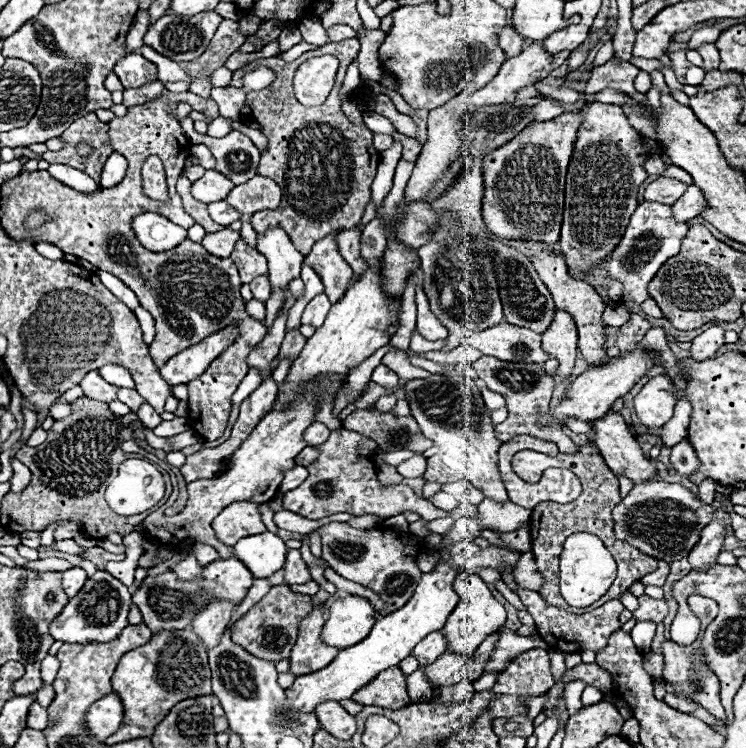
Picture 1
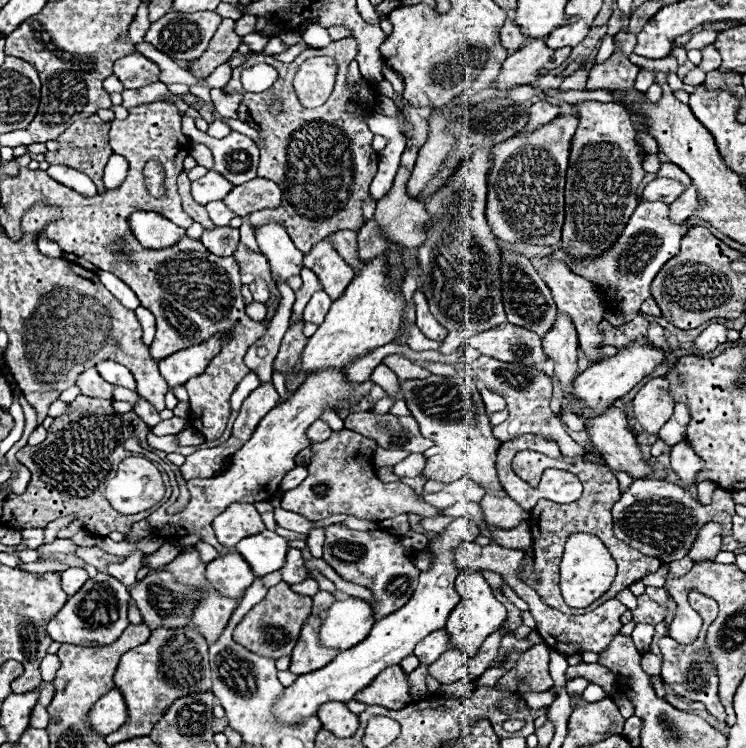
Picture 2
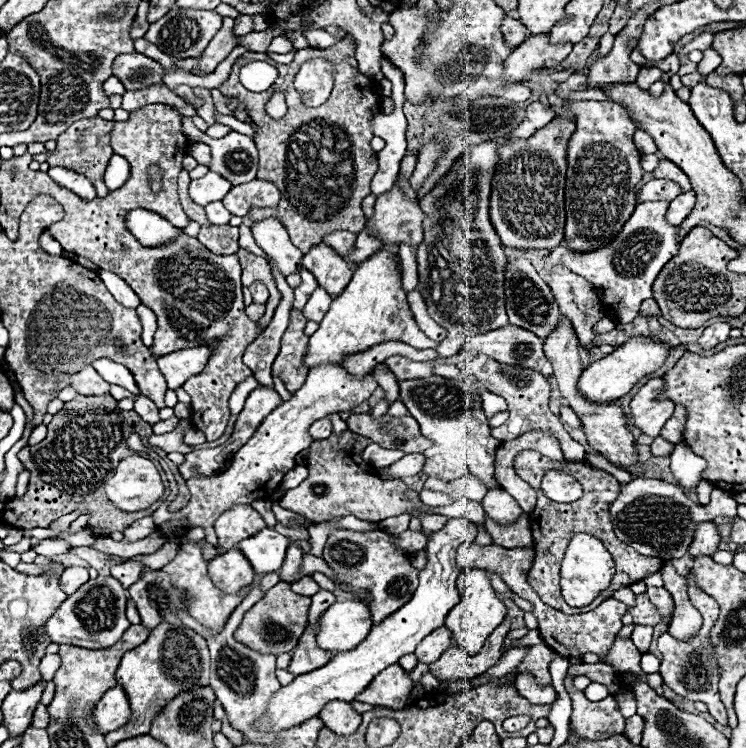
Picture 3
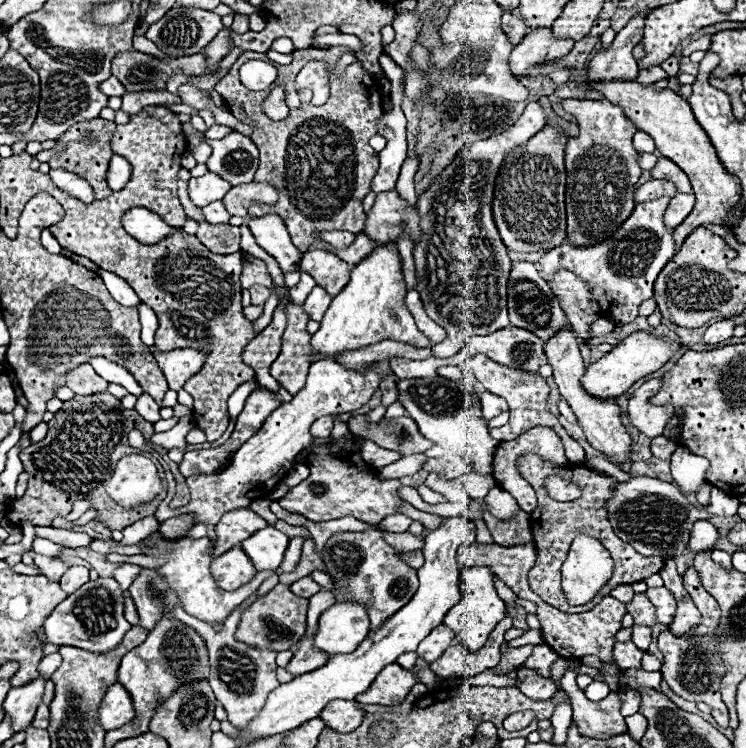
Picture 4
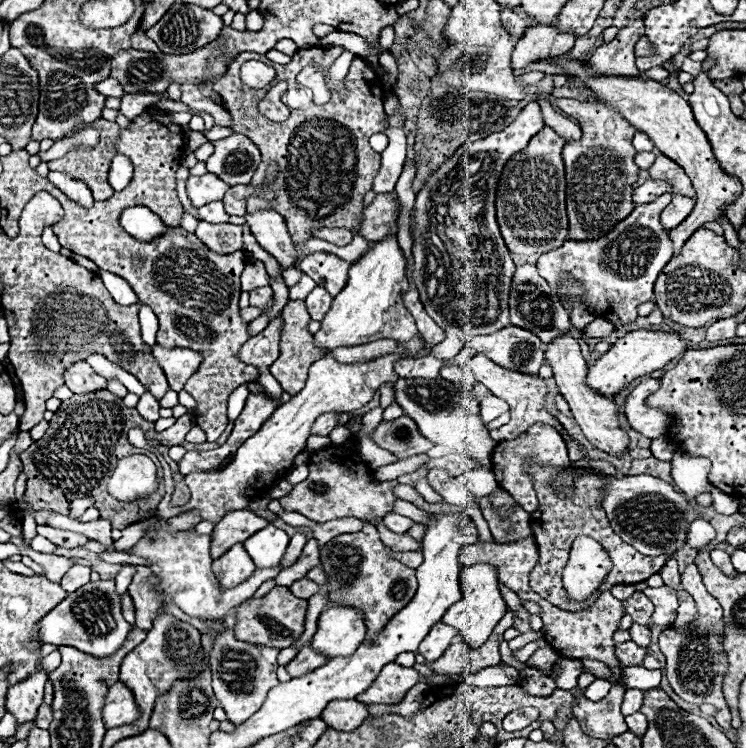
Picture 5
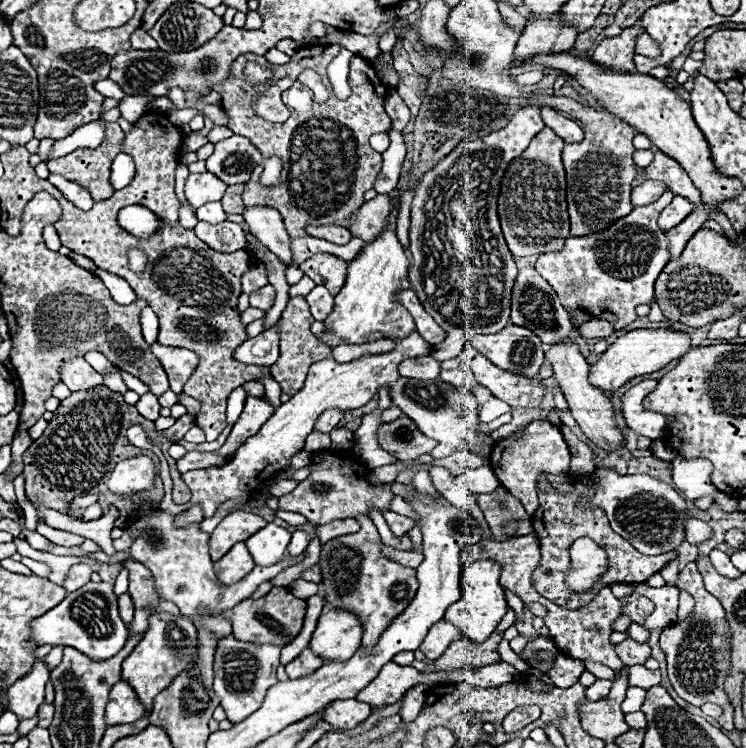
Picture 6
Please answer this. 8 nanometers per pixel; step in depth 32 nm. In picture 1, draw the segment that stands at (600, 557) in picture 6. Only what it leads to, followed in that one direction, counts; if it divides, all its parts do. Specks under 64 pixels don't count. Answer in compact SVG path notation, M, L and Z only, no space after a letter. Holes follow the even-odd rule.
M574 534L564 542L564 550L560 556L560 588L562 596L570 606L586 608L598 598L602 598L616 578L616 566L612 564L612 554L602 548L600 538Z

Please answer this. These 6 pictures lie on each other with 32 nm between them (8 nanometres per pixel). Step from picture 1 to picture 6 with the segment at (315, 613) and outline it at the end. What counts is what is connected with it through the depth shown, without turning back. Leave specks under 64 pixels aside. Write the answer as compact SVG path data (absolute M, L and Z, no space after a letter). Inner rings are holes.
M304 648L290 664L286 664L286 672L290 676L290 680L294 678L302 678L306 674L312 674L314 670L318 670L324 664L324 658L312 654L310 648Z

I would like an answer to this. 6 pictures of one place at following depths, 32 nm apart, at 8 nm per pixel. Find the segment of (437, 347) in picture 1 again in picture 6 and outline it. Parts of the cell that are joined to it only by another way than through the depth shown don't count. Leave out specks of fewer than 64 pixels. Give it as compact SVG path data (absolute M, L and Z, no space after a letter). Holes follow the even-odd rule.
M398 196L394 198L396 208L392 210L388 228L376 240L368 242L356 260L348 266L348 278L344 288L334 296L334 308L324 320L324 332L318 334L320 342L328 346L340 344L362 344L380 338L408 338L408 334L416 332L412 316L400 302L396 302L396 294L400 290L410 288L408 282L408 258L404 248L396 238L396 216L398 216Z

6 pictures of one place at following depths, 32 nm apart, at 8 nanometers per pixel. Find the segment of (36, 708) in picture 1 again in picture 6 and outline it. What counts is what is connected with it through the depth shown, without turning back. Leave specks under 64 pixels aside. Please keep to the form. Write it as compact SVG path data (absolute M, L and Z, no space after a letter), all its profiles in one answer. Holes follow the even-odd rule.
M42 704L38 708L38 726L48 728L50 722L52 722L52 714L54 714L54 706L52 704Z

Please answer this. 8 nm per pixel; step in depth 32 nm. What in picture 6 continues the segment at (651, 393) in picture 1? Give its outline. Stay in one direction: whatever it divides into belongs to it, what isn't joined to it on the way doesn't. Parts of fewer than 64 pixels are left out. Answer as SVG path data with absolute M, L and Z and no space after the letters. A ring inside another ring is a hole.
M642 380L640 384L636 384L634 388L630 388L624 396L622 396L622 412L626 418L626 424L630 426L630 430L634 430L640 436L646 436L650 440L662 438L664 436L664 428L666 428L666 418L660 412L654 410L646 410L642 406L642 400L656 390L656 380Z

